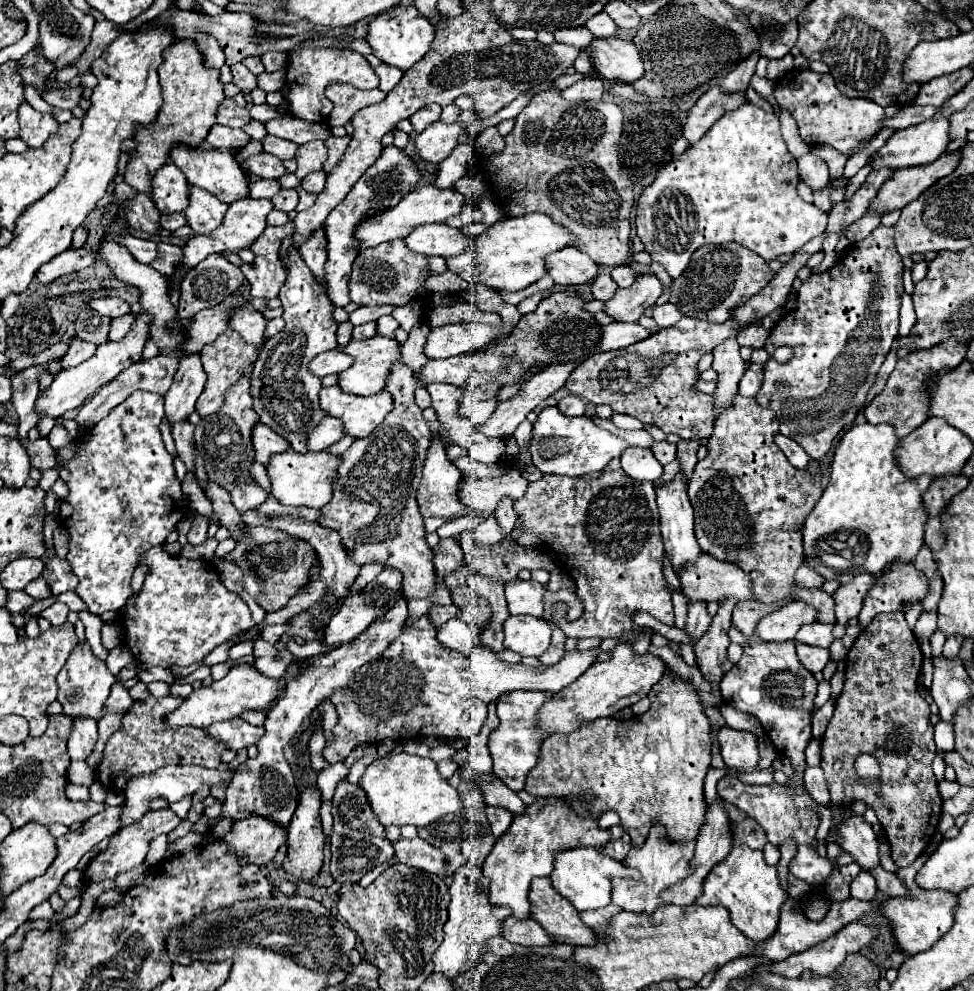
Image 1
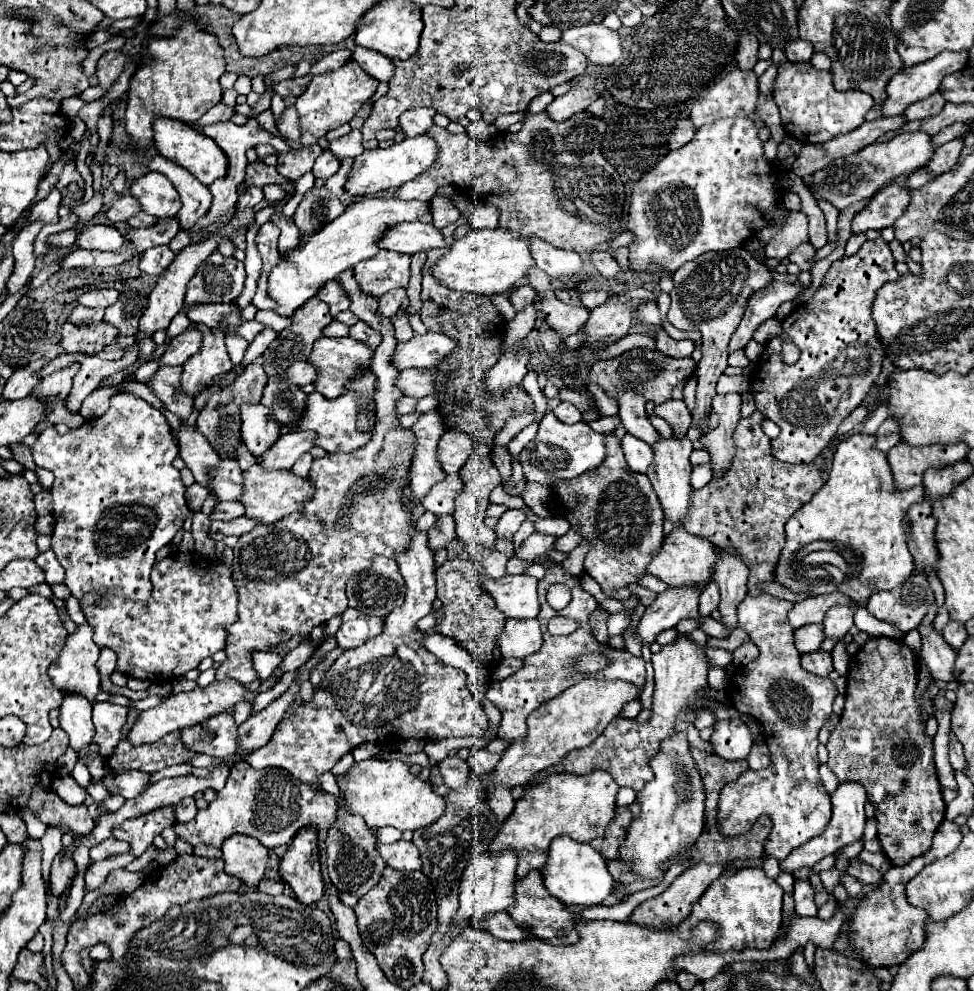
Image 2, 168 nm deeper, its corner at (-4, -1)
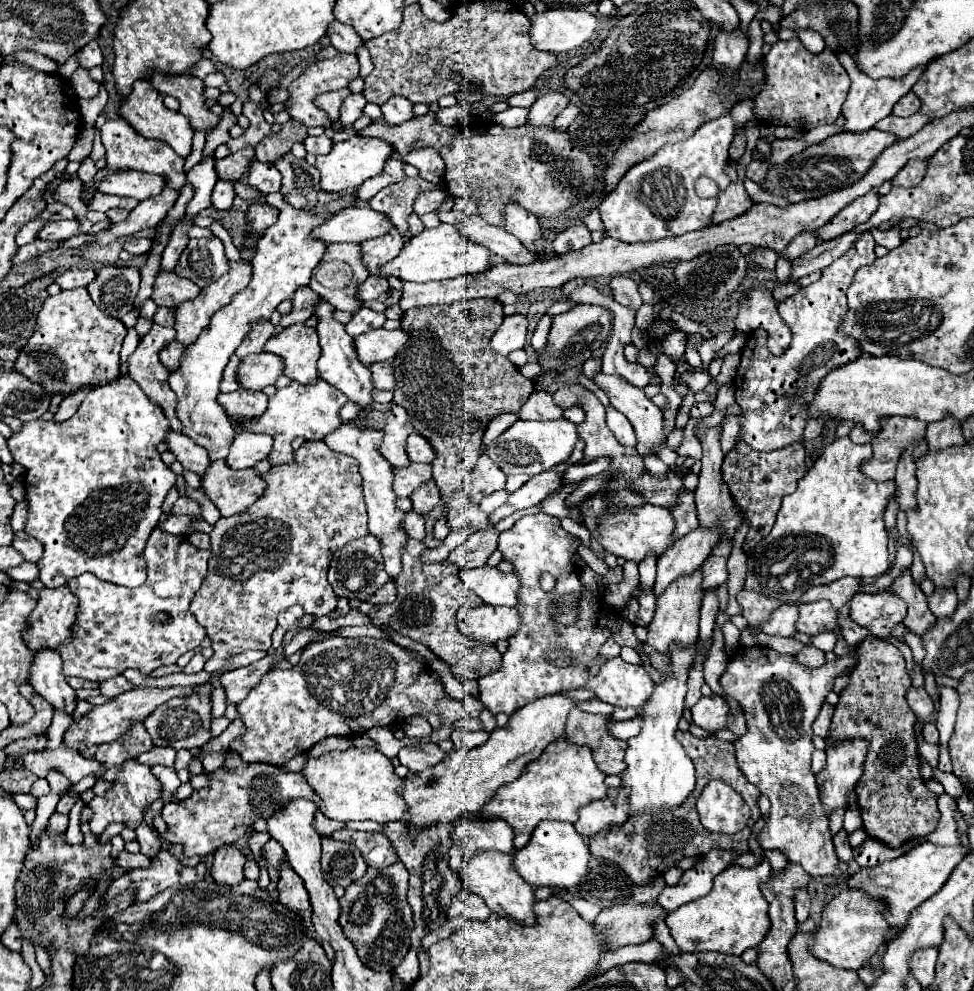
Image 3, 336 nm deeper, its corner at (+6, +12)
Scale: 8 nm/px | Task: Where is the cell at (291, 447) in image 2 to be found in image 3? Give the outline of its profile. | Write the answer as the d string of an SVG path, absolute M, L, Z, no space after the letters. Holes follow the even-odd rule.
M239 432L235 436L235 442L231 444L231 450L225 462L233 470L251 468L271 452L271 444L273 444L273 438L269 434Z

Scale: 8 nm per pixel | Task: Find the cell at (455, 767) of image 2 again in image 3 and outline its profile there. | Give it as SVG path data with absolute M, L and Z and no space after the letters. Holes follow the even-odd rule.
M417 744L399 750L399 762L409 768L409 772L421 772L427 766L439 764L447 754L437 744Z

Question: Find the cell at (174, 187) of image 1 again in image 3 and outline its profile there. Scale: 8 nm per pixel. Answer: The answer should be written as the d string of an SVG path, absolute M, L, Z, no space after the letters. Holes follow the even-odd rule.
M117 172L109 174L101 180L99 192L113 194L113 196L131 196L135 200L147 200L151 196L157 196L165 186L165 178L159 174L147 174L147 172Z

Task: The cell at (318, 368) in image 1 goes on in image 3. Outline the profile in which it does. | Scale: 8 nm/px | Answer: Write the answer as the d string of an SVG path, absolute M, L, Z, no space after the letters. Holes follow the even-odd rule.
M249 354L237 366L237 382L245 390L263 390L283 374L283 362L275 354Z

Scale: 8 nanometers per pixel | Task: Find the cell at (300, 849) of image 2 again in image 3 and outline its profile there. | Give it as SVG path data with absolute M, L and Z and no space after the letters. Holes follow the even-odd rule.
M285 862L285 866L281 866L277 892L279 892L279 902L283 906L287 906L291 912L301 914L301 912L309 910L309 894L303 888L301 878L289 868L287 862Z

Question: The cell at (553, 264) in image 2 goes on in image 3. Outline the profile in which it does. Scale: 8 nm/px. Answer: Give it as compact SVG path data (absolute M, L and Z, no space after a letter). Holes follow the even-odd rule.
M507 204L501 214L505 220L505 230L517 236L523 242L523 246L533 252L535 250L533 242L541 236L539 220L529 210L523 210L523 206L519 204Z

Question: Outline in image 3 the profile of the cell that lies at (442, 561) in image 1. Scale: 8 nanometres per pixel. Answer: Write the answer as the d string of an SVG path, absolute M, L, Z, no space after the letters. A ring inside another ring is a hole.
M423 482L423 486L419 486L415 490L415 494L411 494L413 500L413 510L419 514L427 514L431 508L441 506L441 494L439 488L433 482Z

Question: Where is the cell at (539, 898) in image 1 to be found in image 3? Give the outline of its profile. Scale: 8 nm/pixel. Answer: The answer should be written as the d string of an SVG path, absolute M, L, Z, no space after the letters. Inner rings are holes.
M493 850L473 854L467 860L467 864L463 864L463 868L461 868L461 882L465 884L465 888L469 892L481 896L485 900L485 904L491 908L491 912L513 918L513 920L527 924L527 926L535 924L533 888L513 870L509 854L499 854L499 852L493 852Z

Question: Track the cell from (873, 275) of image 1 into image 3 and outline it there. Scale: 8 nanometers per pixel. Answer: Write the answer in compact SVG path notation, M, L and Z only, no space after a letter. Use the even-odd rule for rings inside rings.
M863 232L849 252L845 252L823 270L817 282L801 288L777 306L781 318L793 332L791 346L785 350L785 354L773 356L769 352L765 330L755 330L749 334L747 344L741 352L741 366L737 368L735 376L739 382L733 382L733 386L737 390L735 400L741 406L741 430L737 438L747 442L753 450L771 452L799 442L807 422L807 406L813 400L823 376L831 368L845 366L861 356L859 346L851 338L839 336L837 326L847 312L845 292L855 272L877 258L873 248L875 240L871 232Z

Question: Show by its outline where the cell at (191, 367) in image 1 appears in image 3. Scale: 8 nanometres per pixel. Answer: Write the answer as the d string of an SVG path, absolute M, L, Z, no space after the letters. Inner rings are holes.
M241 258L241 260L237 260L237 262L229 262L229 272L227 272L227 274L223 274L223 276L217 278L217 280L213 280L213 282L211 282L209 286L205 286L191 302L183 302L183 306L177 308L177 312L175 312L177 342L181 342L181 344L185 344L185 346L193 344L195 338L209 326L211 316L213 316L219 308L227 306L237 292L245 290L249 280L251 280L251 264L249 264L249 260Z

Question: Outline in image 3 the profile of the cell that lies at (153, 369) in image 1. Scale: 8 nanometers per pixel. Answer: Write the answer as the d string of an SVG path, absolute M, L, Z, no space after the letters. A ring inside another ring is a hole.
M171 342L171 346L165 346L165 348L159 352L159 358L161 358L163 366L173 372L173 370L179 366L181 354L183 354L183 346L179 346L179 342Z

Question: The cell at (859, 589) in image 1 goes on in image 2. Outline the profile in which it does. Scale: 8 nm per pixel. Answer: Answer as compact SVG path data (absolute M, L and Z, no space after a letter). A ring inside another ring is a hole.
M853 603L831 607L825 615L825 621L823 621L825 635L827 637L845 637L845 633L853 625L853 615L855 615Z

